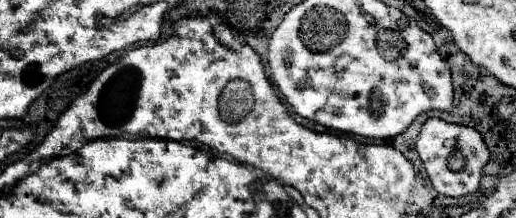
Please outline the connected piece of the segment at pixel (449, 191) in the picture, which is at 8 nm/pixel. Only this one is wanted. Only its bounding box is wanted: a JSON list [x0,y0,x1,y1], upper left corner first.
[415,119,489,197]

